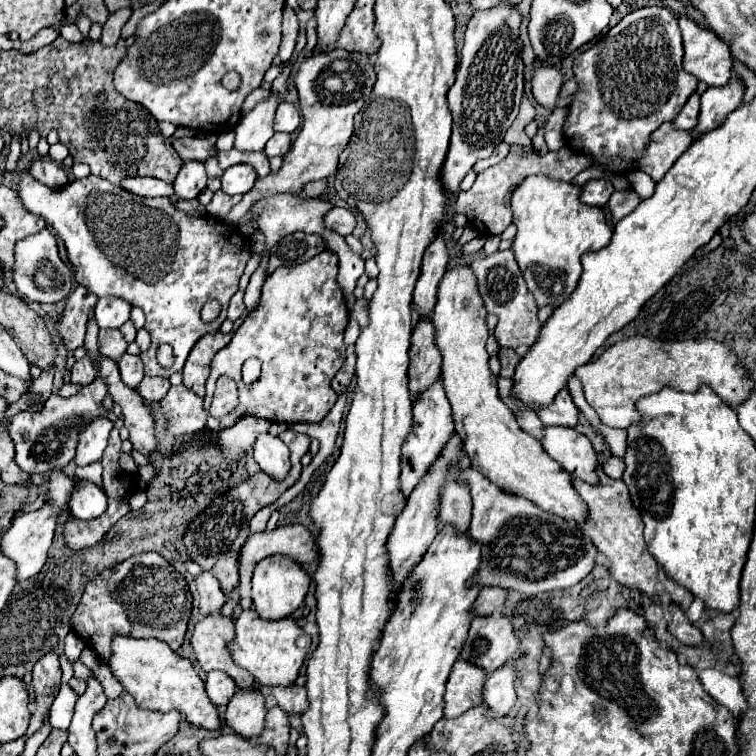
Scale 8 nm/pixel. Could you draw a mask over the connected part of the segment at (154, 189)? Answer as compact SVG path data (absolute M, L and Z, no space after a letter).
M126 178L122 184L120 184L124 190L132 192L132 194L138 194L138 196L146 196L146 198L152 198L152 196L170 196L172 194L172 184L166 184L158 178Z

